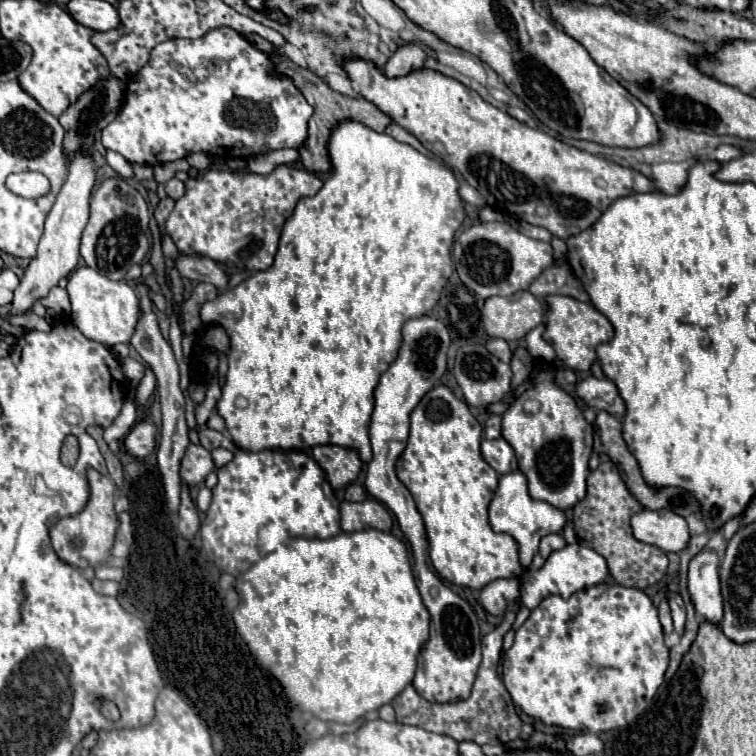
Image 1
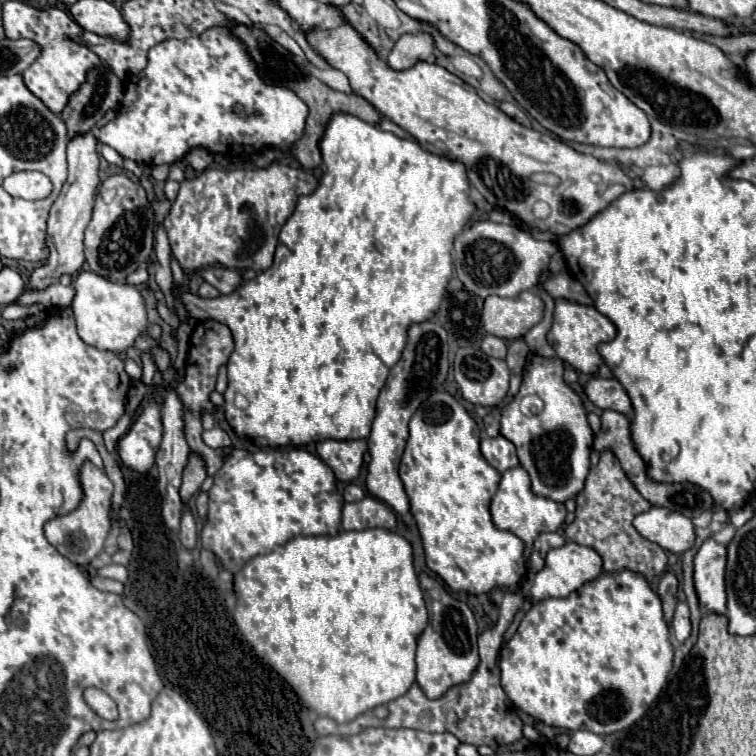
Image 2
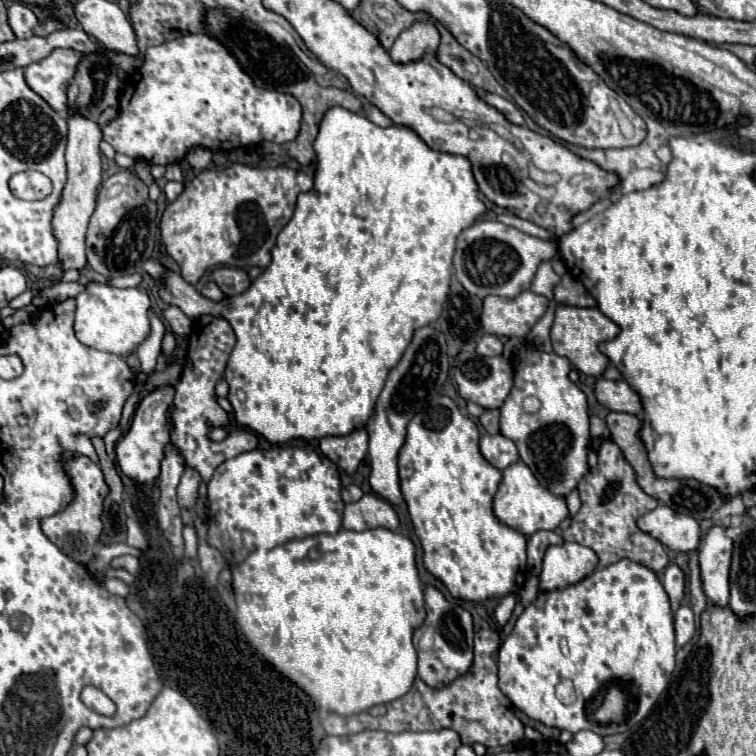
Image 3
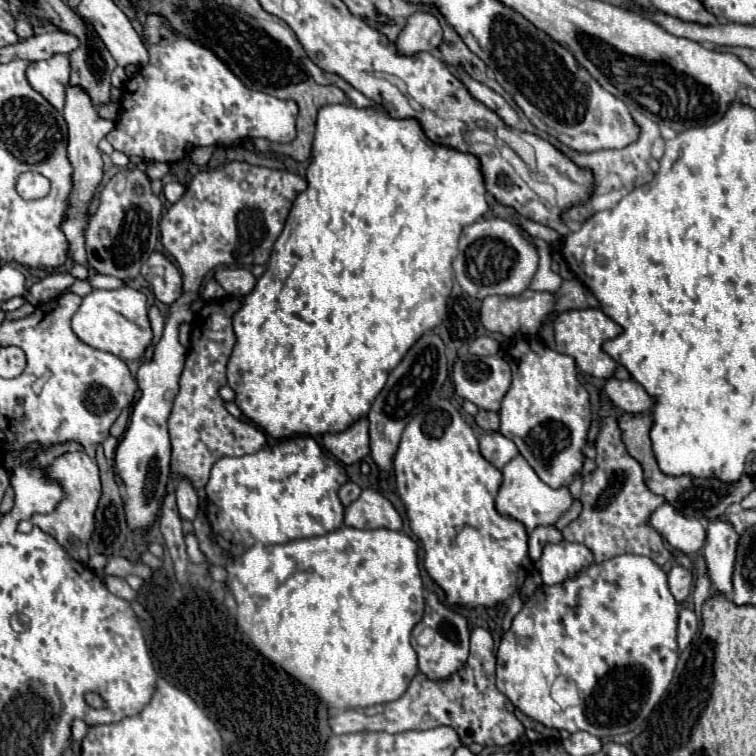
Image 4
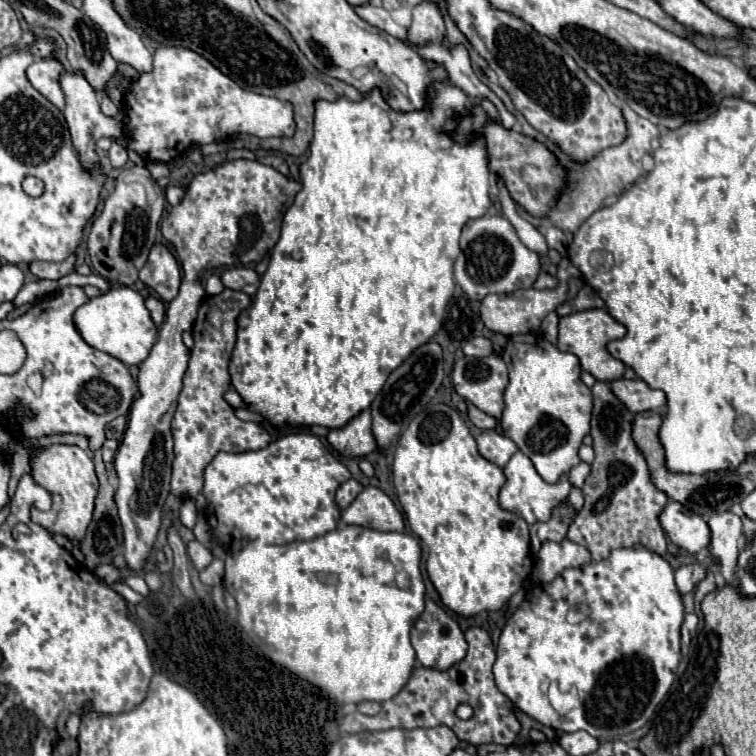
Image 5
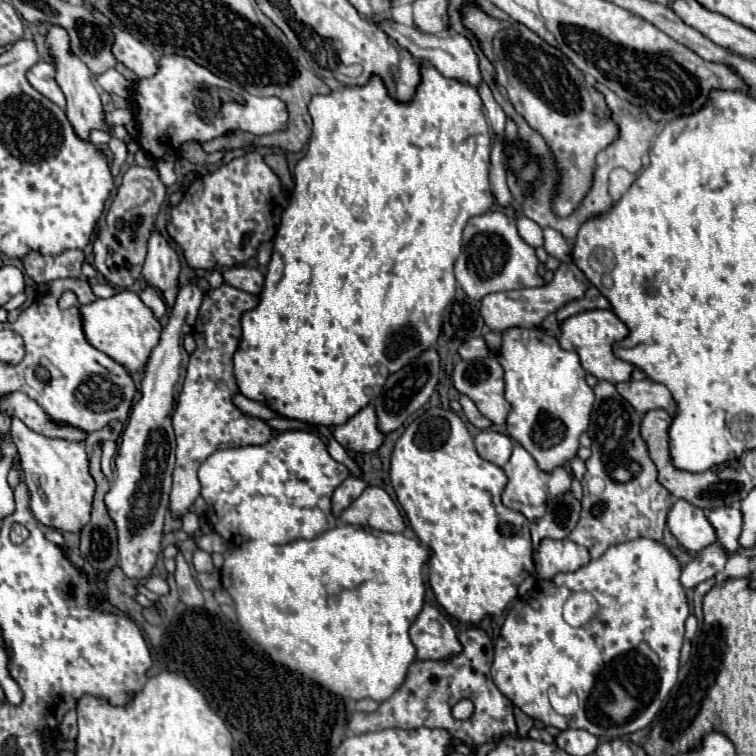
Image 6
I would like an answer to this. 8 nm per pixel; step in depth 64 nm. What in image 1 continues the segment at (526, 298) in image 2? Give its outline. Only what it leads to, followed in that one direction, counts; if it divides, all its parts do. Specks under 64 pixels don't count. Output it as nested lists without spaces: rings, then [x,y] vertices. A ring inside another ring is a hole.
[[[528,290],[514,296],[492,296],[482,308],[482,324],[492,338],[520,340],[544,322],[542,302]]]

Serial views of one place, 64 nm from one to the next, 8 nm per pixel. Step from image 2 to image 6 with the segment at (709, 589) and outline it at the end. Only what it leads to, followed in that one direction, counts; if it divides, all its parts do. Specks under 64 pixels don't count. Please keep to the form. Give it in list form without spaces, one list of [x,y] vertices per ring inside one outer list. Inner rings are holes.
[[[722,506],[716,508],[708,514],[710,524],[716,528],[718,534],[718,542],[730,552],[734,554],[738,550],[738,536],[742,530],[742,514],[738,508],[734,506]]]

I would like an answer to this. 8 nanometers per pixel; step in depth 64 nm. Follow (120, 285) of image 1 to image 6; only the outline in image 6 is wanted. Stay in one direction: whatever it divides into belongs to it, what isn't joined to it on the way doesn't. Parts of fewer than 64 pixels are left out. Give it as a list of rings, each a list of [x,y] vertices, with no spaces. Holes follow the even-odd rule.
[[[124,290],[108,300],[98,298],[88,306],[80,306],[80,312],[84,320],[84,334],[94,348],[108,354],[112,360],[122,364],[128,372],[144,370],[152,348],[160,340],[162,326],[156,320],[154,312],[134,292]]]

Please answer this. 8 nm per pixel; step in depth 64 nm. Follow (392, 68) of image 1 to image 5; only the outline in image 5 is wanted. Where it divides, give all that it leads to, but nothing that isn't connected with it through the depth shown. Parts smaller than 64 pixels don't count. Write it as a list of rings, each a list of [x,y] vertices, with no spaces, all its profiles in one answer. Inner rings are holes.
[[[420,2],[412,10],[412,26],[408,28],[408,42],[410,44],[426,44],[438,38],[444,38],[444,18],[436,2]]]

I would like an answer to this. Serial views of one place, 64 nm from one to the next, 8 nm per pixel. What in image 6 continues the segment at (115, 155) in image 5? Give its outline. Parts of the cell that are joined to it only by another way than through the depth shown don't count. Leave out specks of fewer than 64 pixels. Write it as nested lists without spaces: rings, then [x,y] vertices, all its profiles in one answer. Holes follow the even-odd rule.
[[[112,136],[110,142],[108,142],[108,148],[110,148],[112,158],[114,158],[114,160],[112,160],[112,174],[118,176],[120,166],[122,166],[124,160],[126,160],[126,144],[124,144],[122,140],[118,140],[116,136]]]

